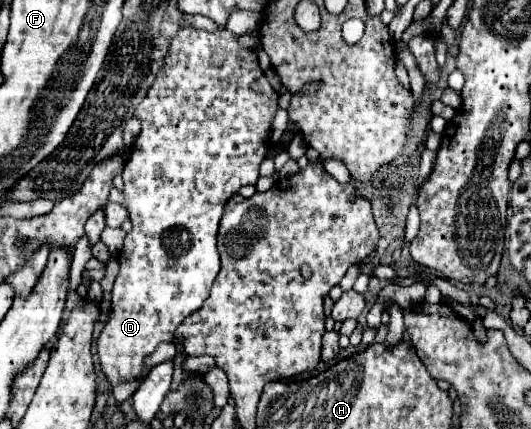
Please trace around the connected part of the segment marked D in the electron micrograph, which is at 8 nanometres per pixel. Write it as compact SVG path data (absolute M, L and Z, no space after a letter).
M184 27L184 29L178 31L178 35L174 35L174 39L168 47L168 55L164 59L164 65L158 71L158 75L156 75L156 79L150 87L150 93L144 97L144 101L134 111L134 117L140 119L142 129L140 129L140 135L136 137L136 141L132 145L132 155L130 155L130 159L124 167L124 173L122 173L122 179L126 183L124 197L126 197L126 203L130 205L130 219L132 219L134 227L126 235L124 249L122 249L120 259L118 259L120 273L118 273L118 279L114 283L114 291L112 291L112 297L114 297L112 299L112 305L114 305L112 315L108 317L108 323L104 325L104 331L100 333L100 339L98 339L100 365L102 365L102 371L104 371L104 375L108 377L108 381L112 385L116 385L120 381L126 381L126 379L136 379L140 375L142 367L144 367L144 357L150 355L158 347L158 343L162 343L162 341L172 343L176 327L188 315L198 311L202 307L202 303L208 299L210 287L212 287L212 283L214 283L218 271L220 271L220 259L218 259L218 249L216 249L216 233L218 233L218 223L220 223L220 217L222 217L224 203L234 193L238 193L238 189L242 185L254 185L256 183L260 163L268 155L268 133L270 133L270 125L272 125L272 119L274 119L276 111L278 111L278 91L264 77L264 73L258 65L256 53L238 43L238 35L234 35L228 29L218 29L218 31L210 33L210 31L198 31L198 29L192 29L192 27Z

